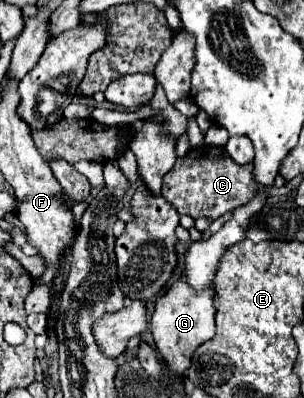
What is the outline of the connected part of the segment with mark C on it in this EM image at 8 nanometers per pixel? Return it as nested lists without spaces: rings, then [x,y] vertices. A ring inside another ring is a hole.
[[[219,147],[219,159],[183,159],[177,161],[175,167],[165,175],[161,195],[181,213],[197,217],[209,217],[217,219],[225,211],[231,211],[235,207],[241,207],[243,203],[249,203],[259,191],[259,185],[253,175],[253,163],[237,165],[223,147]]]

